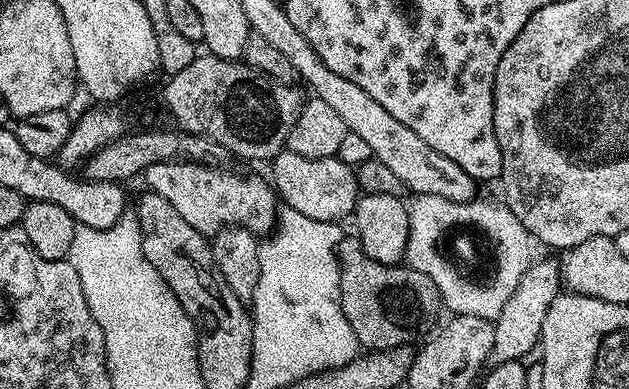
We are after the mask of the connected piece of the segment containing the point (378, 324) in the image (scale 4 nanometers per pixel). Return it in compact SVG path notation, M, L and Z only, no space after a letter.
M356 236L342 237L337 248L337 263L341 269L339 292L343 316L347 316L351 332L355 332L358 343L366 351L406 345L421 314L429 314L442 305L441 292L431 276L408 264L388 266L379 264L379 260L371 260Z

